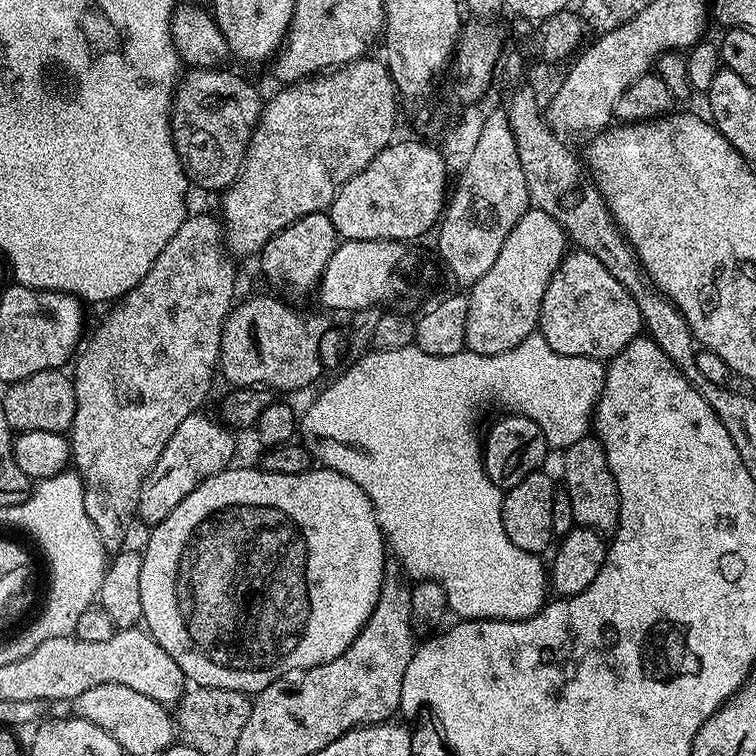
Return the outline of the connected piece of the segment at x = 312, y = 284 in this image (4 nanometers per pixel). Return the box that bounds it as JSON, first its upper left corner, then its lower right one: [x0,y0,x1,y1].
[258,211,337,292]

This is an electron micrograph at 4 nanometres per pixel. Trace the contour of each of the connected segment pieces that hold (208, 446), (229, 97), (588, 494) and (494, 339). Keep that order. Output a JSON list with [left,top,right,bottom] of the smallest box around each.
[[136,411,236,526],[172,67,262,194],[562,434,620,534],[464,207,570,356]]

